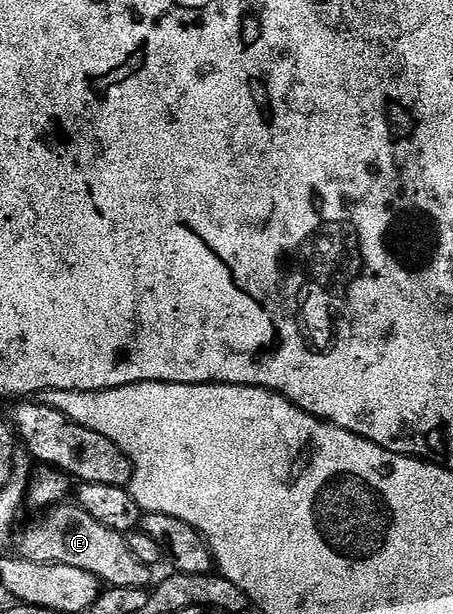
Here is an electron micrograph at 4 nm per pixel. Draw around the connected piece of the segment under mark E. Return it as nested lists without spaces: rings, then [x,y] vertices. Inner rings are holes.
[[[60,503],[54,506],[40,516],[43,518],[36,525],[29,526],[20,537],[18,534],[18,556],[33,563],[81,567],[81,571],[89,571],[89,575],[107,587],[147,589],[152,584],[151,569],[131,550],[128,538],[102,521],[93,519],[93,515],[89,515],[78,504],[71,504]]]

